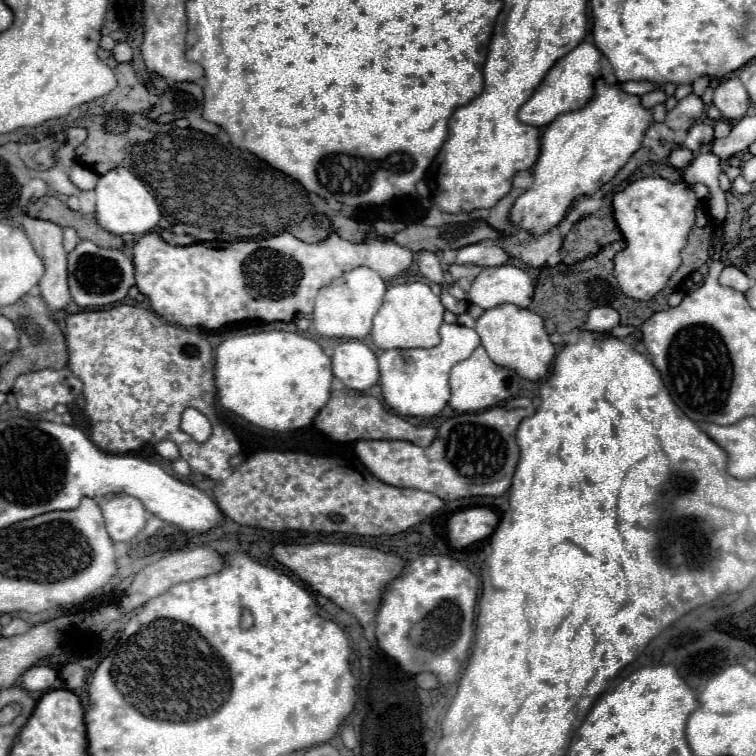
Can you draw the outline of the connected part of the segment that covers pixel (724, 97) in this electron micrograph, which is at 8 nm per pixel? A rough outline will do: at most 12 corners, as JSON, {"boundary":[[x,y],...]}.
{"boundary":[[738,77],[714,89],[714,105],[724,119],[742,119],[748,93]]}

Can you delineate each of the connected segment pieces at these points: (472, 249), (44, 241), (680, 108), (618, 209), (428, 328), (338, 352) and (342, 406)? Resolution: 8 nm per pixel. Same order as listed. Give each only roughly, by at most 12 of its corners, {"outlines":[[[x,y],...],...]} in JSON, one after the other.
{"outlines":[[[496,241],[462,247],[458,265],[502,265],[510,255]],[[22,215],[44,261],[38,283],[52,313],[70,303],[62,227]],[[690,93],[664,123],[686,131],[704,115],[702,97]],[[644,177],[612,199],[614,277],[650,301],[680,267],[702,203]],[[426,283],[390,285],[378,349],[436,347],[444,305]],[[342,341],[334,375],[354,391],[380,379],[378,359],[362,341]],[[334,393],[314,427],[330,439],[436,437],[376,397]]]}

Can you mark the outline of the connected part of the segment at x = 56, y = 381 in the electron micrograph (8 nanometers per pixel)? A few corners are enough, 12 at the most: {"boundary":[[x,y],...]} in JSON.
{"boundary":[[64,369],[20,375],[12,387],[18,409],[42,413],[72,403],[82,383]]}

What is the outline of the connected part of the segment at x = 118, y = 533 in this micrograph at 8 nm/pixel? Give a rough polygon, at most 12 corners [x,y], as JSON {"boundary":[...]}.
{"boundary":[[132,495],[98,503],[114,541],[130,541],[144,529],[146,509]]}

